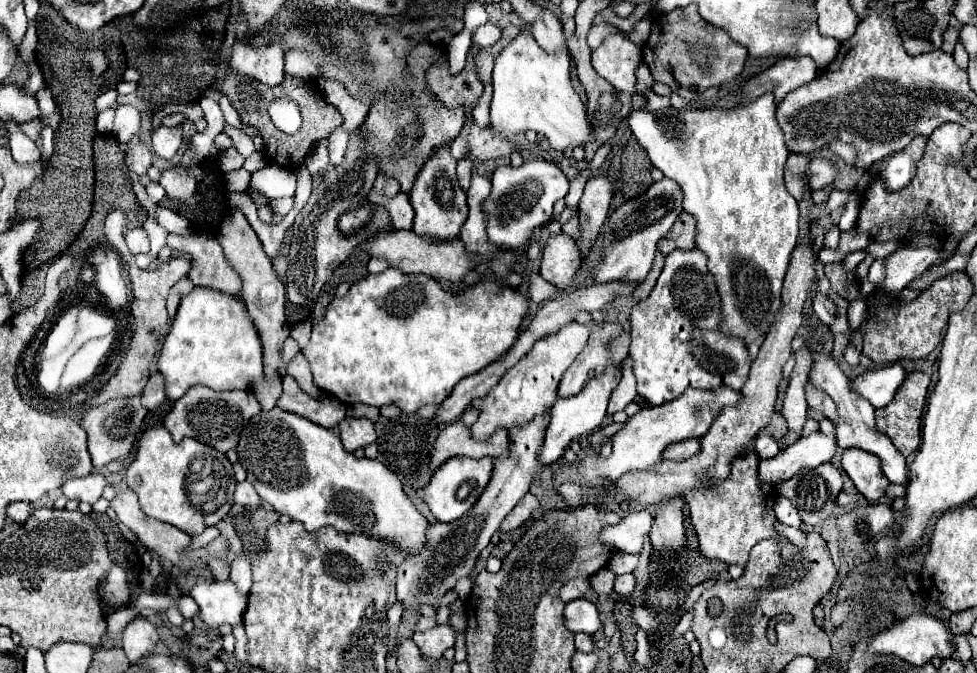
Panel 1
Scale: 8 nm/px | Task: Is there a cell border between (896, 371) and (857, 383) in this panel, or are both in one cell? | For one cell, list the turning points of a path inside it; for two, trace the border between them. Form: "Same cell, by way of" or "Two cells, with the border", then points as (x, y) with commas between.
Same cell, by way of (859, 384)

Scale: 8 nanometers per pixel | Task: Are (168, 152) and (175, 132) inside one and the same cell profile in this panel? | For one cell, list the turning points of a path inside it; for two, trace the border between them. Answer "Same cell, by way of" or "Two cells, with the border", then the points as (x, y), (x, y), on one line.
Same cell, by way of (172, 142)

